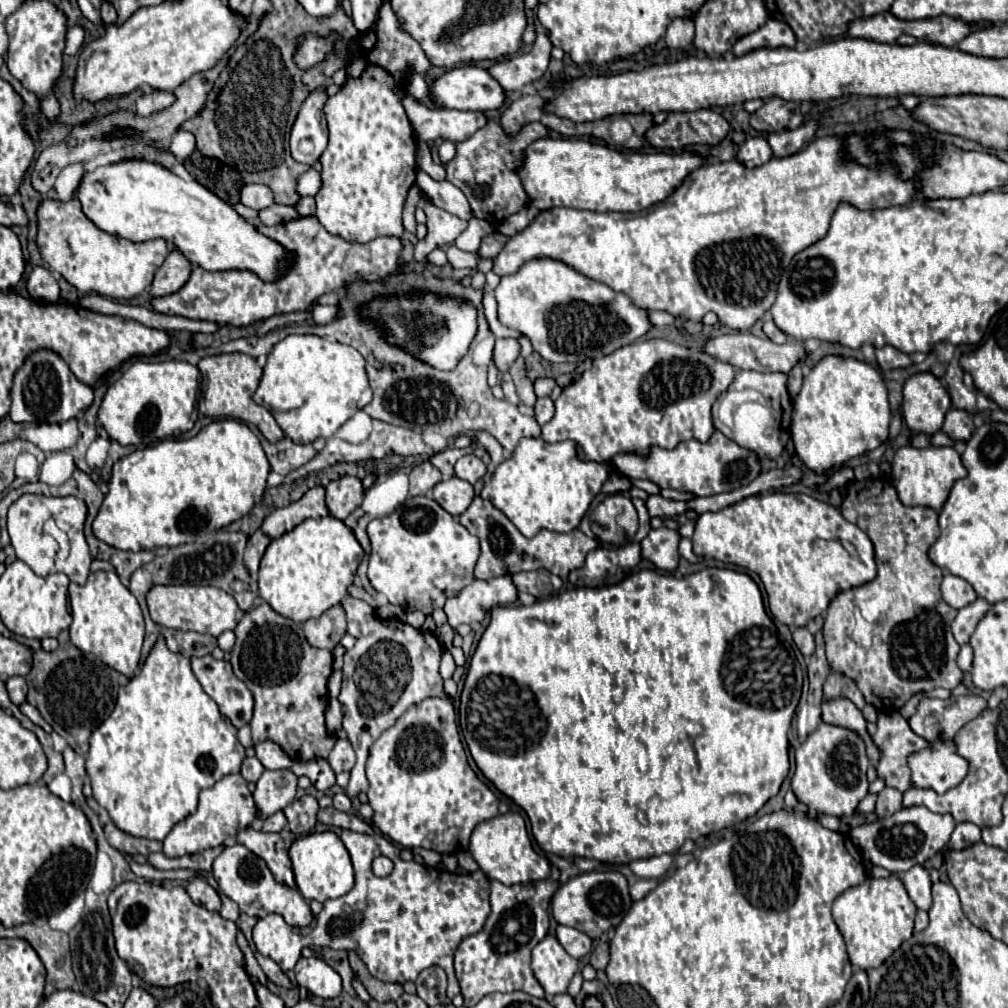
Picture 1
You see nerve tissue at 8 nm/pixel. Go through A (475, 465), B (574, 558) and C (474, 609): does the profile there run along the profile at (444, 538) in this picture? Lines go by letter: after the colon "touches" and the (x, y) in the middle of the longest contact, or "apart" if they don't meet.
A: apart
B: touches (478, 542)
C: touches (458, 593)

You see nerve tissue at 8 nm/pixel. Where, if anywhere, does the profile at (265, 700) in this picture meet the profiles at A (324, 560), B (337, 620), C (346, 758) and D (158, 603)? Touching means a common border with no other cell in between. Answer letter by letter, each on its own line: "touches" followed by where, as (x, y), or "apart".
A: touches (280, 613)
B: touches (310, 643)
C: touches (331, 746)
D: touches (238, 621)

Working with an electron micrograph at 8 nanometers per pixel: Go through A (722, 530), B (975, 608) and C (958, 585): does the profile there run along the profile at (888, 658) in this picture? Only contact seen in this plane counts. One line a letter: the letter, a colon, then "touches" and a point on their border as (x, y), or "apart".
A: touches (874, 557)
B: touches (952, 631)
C: touches (941, 593)

